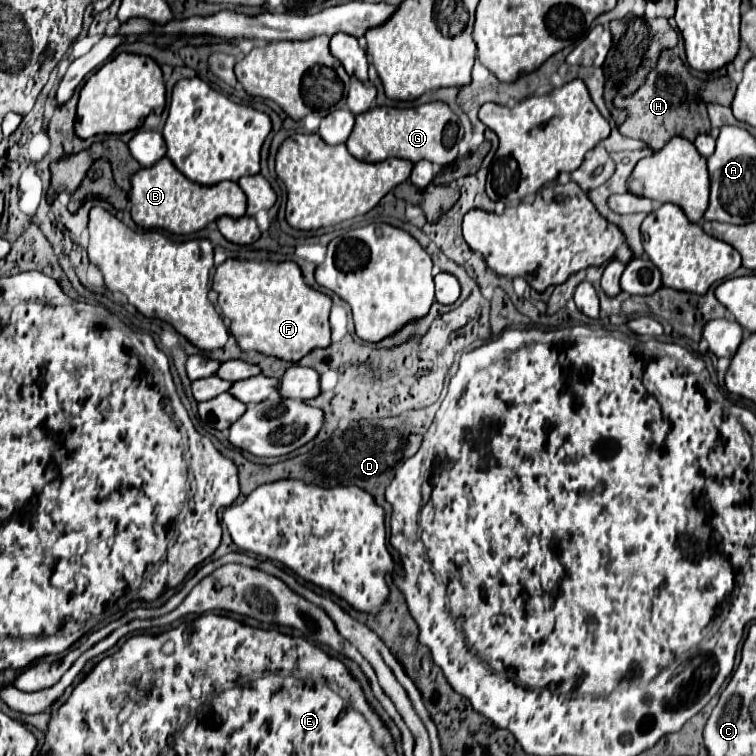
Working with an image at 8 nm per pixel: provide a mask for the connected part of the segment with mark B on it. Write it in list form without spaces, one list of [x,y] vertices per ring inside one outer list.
[[[162,157],[152,167],[144,167],[132,177],[130,189],[132,219],[144,229],[164,229],[176,235],[186,235],[204,229],[210,221],[228,215],[242,217],[246,213],[246,195],[234,181],[222,181],[214,187],[192,183],[184,177],[168,157]]]

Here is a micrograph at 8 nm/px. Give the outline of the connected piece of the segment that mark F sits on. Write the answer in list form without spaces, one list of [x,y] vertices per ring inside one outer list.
[[[226,259],[222,265],[216,267],[212,289],[218,293],[218,305],[224,313],[224,317],[230,319],[230,331],[236,337],[242,351],[256,349],[264,355],[272,355],[272,357],[278,357],[284,361],[298,363],[312,349],[330,345],[328,315],[332,309],[332,299],[320,291],[310,289],[302,279],[300,267],[292,261],[258,263],[258,261]]]

